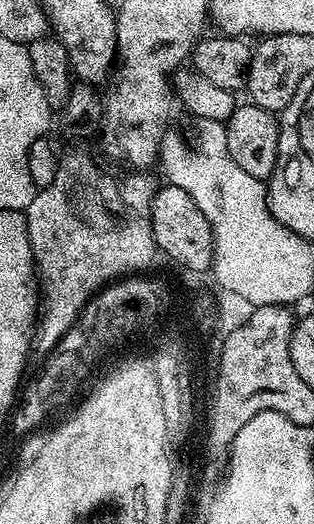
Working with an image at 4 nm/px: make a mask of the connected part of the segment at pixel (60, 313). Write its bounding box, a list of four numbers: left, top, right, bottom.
[23,154,159,356]

